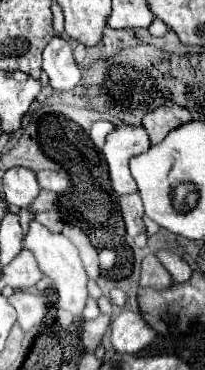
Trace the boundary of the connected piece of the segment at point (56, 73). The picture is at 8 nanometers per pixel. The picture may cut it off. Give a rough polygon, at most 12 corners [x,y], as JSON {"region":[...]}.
{"region":[[55,35],[43,51],[43,71],[55,91],[81,81],[73,47]]}

